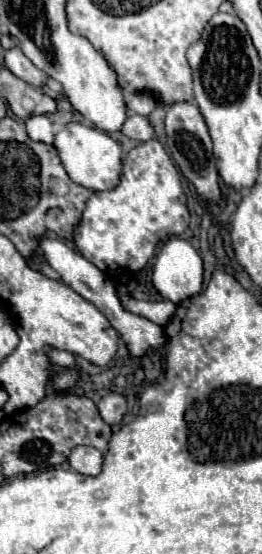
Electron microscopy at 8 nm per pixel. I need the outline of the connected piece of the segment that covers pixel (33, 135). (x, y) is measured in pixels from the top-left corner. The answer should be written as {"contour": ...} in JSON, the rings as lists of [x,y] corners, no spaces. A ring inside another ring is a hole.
{"contour":[[[31,116],[25,120],[25,128],[31,140],[35,142],[43,142],[43,144],[51,144],[53,142],[53,128],[51,128],[51,120],[47,116]]]}

